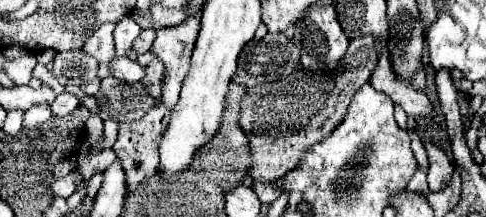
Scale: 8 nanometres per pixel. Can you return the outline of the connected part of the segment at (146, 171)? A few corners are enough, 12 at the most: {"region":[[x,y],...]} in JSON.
{"region":[[165,107],[121,123],[113,145],[127,189],[157,173]]}

